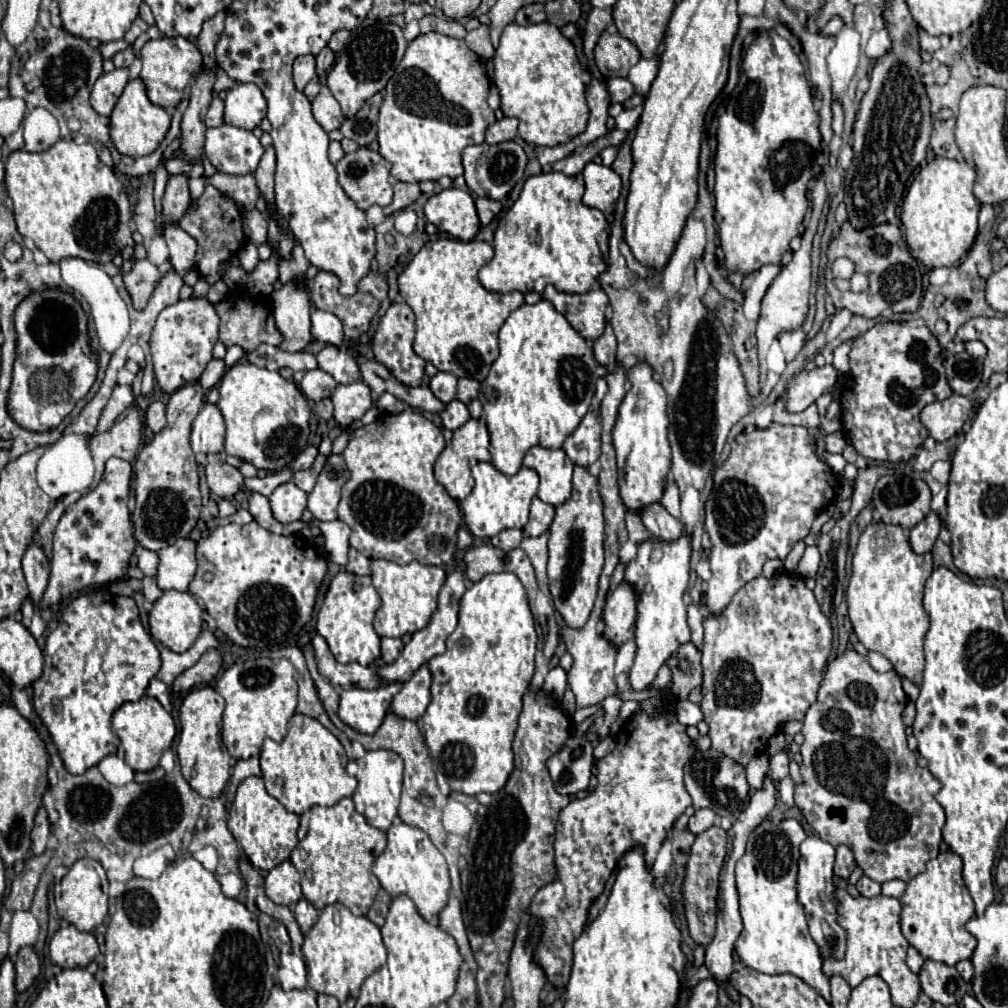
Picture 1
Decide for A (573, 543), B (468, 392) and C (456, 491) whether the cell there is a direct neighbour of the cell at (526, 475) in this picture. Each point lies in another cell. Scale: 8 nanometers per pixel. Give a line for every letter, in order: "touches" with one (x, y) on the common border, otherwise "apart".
A: apart
B: apart
C: touches (473, 477)

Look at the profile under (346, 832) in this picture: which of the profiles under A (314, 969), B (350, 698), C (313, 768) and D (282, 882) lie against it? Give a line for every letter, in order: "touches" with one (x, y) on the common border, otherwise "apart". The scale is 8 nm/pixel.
A: touches (343, 906)
B: apart
C: touches (325, 806)
D: touches (299, 876)

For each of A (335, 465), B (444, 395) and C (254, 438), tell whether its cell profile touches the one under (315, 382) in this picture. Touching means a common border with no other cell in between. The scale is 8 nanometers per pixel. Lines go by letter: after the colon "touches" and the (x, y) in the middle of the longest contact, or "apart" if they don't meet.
A: apart
B: apart
C: touches (304, 395)

